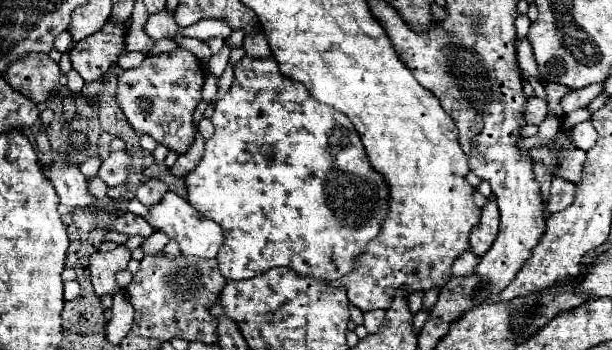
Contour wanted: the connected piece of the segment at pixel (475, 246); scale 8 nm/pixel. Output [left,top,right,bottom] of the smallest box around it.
[471,197,499,255]

